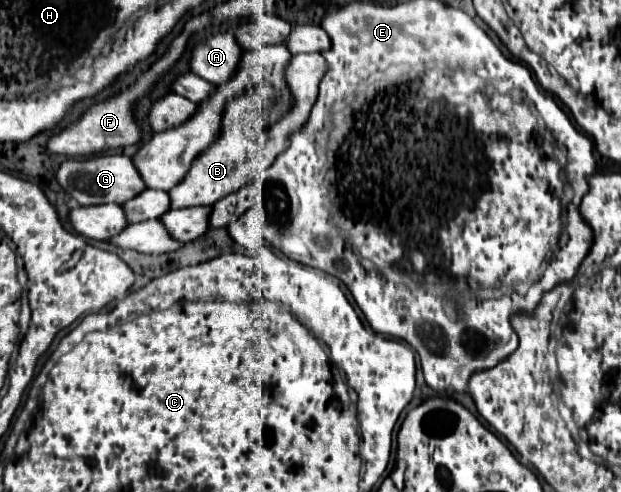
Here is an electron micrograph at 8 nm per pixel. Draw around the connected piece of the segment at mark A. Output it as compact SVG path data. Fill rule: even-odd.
M213 33L191 49L189 69L209 83L225 83L237 69L241 47L229 33Z

